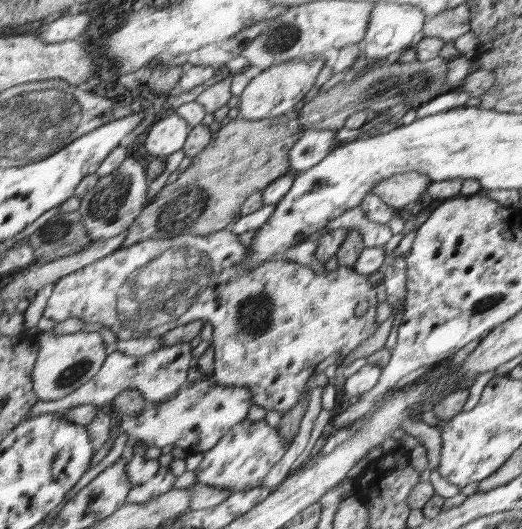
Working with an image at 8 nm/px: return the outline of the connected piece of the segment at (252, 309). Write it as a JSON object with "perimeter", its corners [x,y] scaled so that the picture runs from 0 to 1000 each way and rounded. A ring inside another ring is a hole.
{"perimeter":[[[439,429],[397,446],[370,446],[370,442],[352,440],[331,450],[282,450],[278,457],[266,457],[262,465],[251,465],[251,469],[232,467],[228,473],[197,488],[197,491],[190,491],[190,495],[182,495],[182,499],[174,499],[174,503],[167,503],[159,510],[119,526],[107,535],[86,597],[111,611],[134,601],[159,601],[159,605],[170,611],[195,609],[218,631],[224,631],[236,618],[241,622],[261,620],[264,629],[257,633],[257,639],[310,637],[312,631],[337,616],[351,616],[360,609],[391,603],[408,614],[406,643],[402,647],[408,658],[412,658],[408,720],[435,732],[479,732],[489,749],[485,752],[487,764],[492,764],[492,767],[502,767],[510,775],[554,779],[573,760],[573,752],[577,752],[577,745],[580,745],[580,737],[588,730],[588,718],[592,718],[594,711],[600,711],[603,692],[611,684],[619,684],[623,677],[630,677],[642,665],[653,665],[651,681],[655,681],[670,665],[676,665],[688,650],[695,650],[707,635],[715,635],[715,628],[728,614],[722,612],[722,543],[707,533],[705,518],[688,516],[669,503],[646,503],[634,514],[623,512],[603,518],[586,501],[542,486],[529,493],[504,493],[492,505],[466,505],[466,491],[473,488],[475,471],[458,456],[456,444],[446,440]],[[692,567],[699,567],[695,597],[680,597],[680,586],[684,586]]]}

